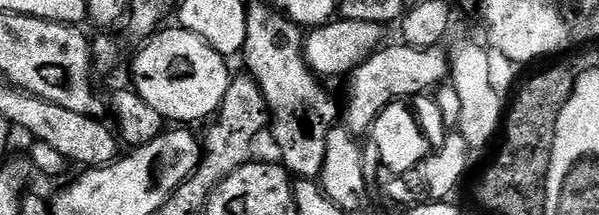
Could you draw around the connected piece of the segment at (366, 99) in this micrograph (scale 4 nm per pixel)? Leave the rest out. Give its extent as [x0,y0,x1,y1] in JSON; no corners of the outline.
[342,45,449,133]

